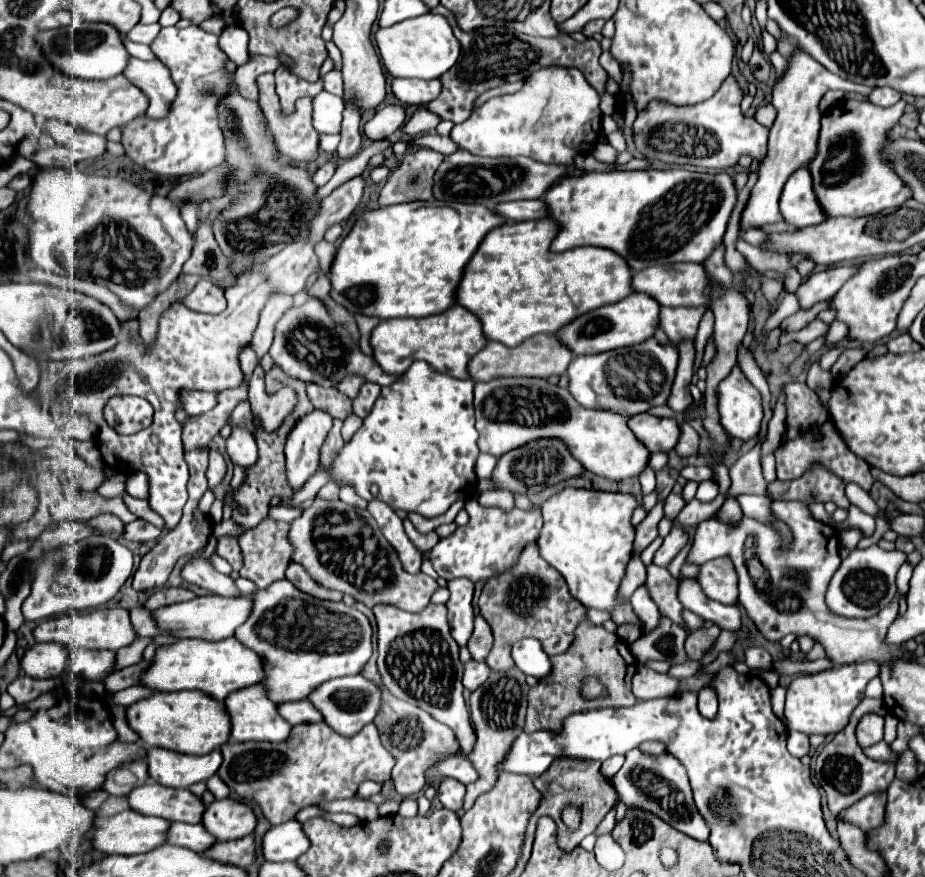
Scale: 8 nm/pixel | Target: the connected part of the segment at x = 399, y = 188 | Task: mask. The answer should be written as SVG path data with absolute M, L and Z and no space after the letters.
M429 148L409 150L401 166L389 176L381 190L379 206L431 200L433 198L433 172L437 172L445 154Z

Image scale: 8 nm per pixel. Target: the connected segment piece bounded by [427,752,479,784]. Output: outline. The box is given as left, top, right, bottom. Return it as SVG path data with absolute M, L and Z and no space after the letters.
M461 752L443 756L437 764L433 764L433 766L427 770L427 776L439 776L439 778L451 776L451 778L463 782L463 784L475 782L475 780L479 778L479 776L477 776L477 770L473 768L473 764L469 764L469 760L465 760Z

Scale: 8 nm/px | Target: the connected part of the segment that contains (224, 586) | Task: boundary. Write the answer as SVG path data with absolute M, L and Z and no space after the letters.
M211 536L209 538L209 544L205 546L205 550L195 556L195 560L191 560L185 568L183 568L183 578L191 584L197 584L217 596L229 596L229 598L235 598L235 596L241 596L241 592L237 590L237 586L233 584L233 580L225 574L219 574L211 568L211 564L207 562L207 558L215 554L215 538Z

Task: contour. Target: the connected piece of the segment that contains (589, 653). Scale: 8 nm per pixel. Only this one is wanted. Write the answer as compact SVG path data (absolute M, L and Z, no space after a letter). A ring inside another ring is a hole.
M593 622L579 624L575 632L575 640L569 646L569 652L549 656L549 660L553 664L553 672L549 672L545 680L539 680L537 686L529 690L529 706L523 728L525 732L537 732L541 728L557 732L559 728L563 728L565 716L595 708L633 706L637 702L637 698L631 692L631 676L633 676L635 660L627 652L627 646L617 638L617 634L607 632L603 626L597 626ZM585 676L597 676L609 688L609 698L599 698L599 700L581 698L579 686L581 686L581 678Z

